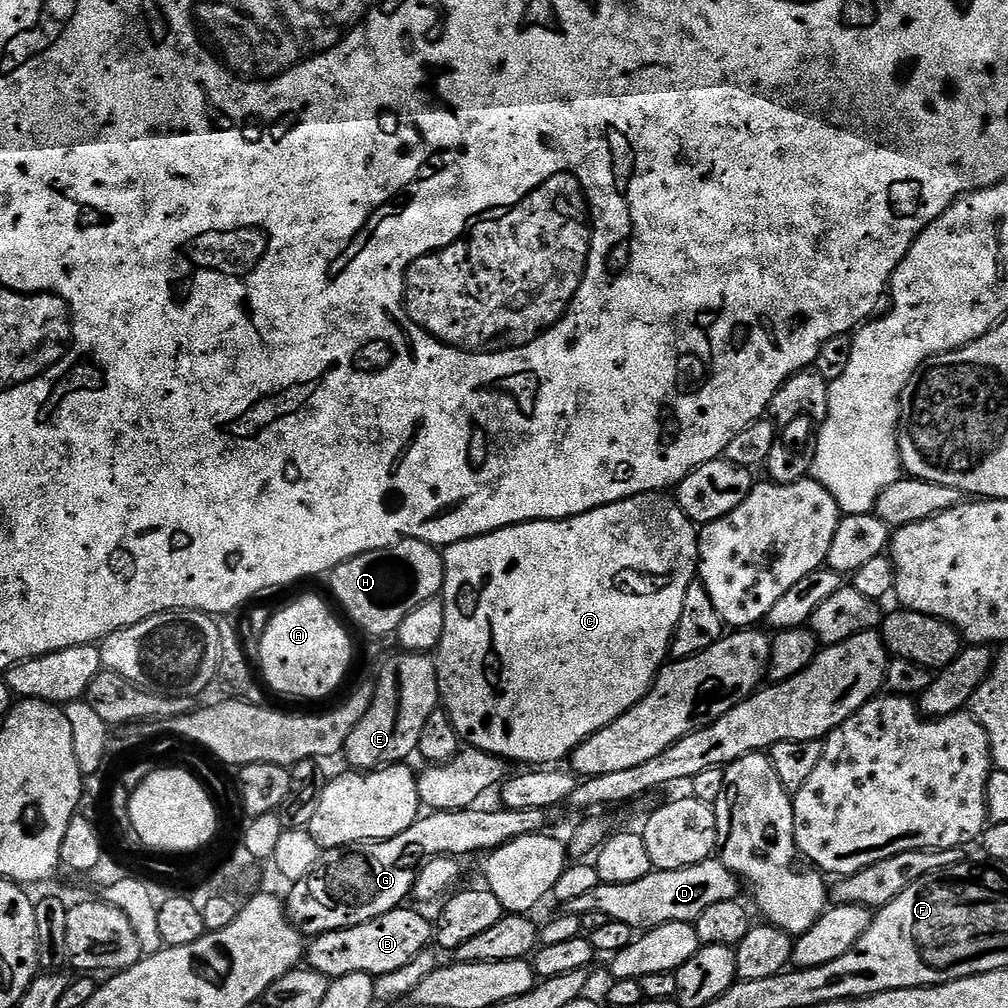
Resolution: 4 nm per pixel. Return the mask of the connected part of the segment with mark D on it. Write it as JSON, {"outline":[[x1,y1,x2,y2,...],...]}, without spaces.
{"outline":[[713,858,682,870,669,872,653,872,646,878,638,878,638,882,622,882,621,884,599,884,587,894,574,898,566,908,571,915,582,916,591,912,604,914,608,920,617,920,634,930,647,930,668,924,671,920,695,922,702,910,714,906,714,902,735,900,741,894,741,881,735,874]]}

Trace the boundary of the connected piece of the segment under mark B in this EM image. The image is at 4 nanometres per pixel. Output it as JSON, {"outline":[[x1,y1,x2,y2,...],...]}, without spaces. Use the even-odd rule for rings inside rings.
{"outline":[[401,906,365,924,315,937,306,948,307,967,329,978,359,972,377,977,399,970,406,962,414,962,418,954,429,951,434,940,434,924,429,917,427,920,422,913,408,907]]}

